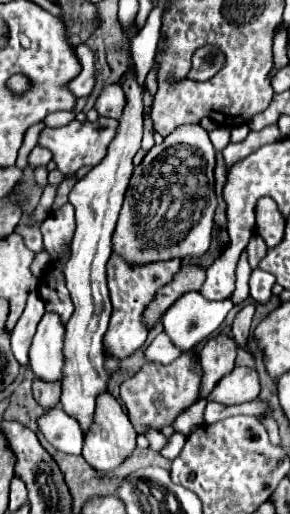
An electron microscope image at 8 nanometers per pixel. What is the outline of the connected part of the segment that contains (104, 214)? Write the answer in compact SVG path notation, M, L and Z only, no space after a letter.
M135 74L127 76L123 90L127 94L127 106L119 120L117 140L113 140L113 144L109 146L103 162L97 164L85 178L81 178L69 194L69 202L75 208L77 230L71 244L71 260L65 264L65 280L75 304L75 312L69 320L69 326L65 328L65 384L61 394L61 410L79 422L83 434L89 432L95 416L97 396L107 392L107 384L111 378L111 372L105 368L101 344L111 316L105 264L111 256L111 236L119 218L125 190L133 174L133 156L141 148L143 136L143 88L135 82Z

